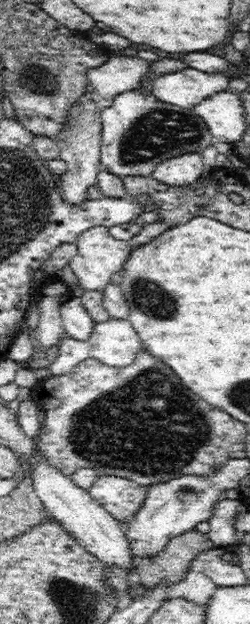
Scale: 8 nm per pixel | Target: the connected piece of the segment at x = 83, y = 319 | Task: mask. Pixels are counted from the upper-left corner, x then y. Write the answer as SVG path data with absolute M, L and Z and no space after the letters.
M73 296L71 300L63 302L60 315L68 338L86 341L94 331L96 324L77 297Z

